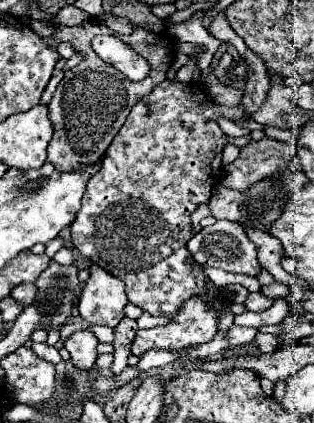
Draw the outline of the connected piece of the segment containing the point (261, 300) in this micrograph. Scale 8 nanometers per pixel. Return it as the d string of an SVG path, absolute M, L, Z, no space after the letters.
M251 292L251 294L247 296L245 306L247 306L247 310L251 310L251 312L261 312L261 310L271 308L273 302L275 302L275 300L273 300L273 298L267 298L263 292Z

